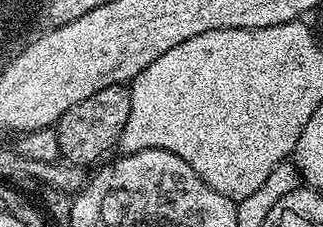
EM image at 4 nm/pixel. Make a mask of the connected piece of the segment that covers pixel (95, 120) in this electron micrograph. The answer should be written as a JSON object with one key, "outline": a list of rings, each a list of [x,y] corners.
{"outline":[[[122,84],[109,86],[96,92],[96,96],[88,96],[88,100],[80,100],[80,104],[72,104],[72,108],[68,108],[68,112],[64,112],[56,124],[63,159],[74,166],[86,166],[89,162],[97,163],[105,159],[105,154],[121,143],[129,111],[128,90]]]}

